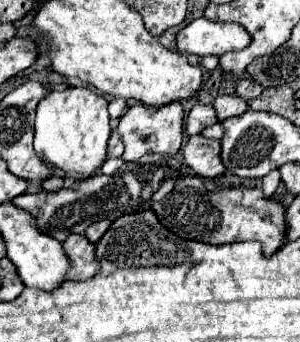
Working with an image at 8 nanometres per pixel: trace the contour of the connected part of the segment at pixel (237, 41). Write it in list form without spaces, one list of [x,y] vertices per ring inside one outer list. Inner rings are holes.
[[[198,18],[180,30],[176,44],[186,56],[222,56],[230,50],[242,50],[252,42],[252,36],[234,22]]]

